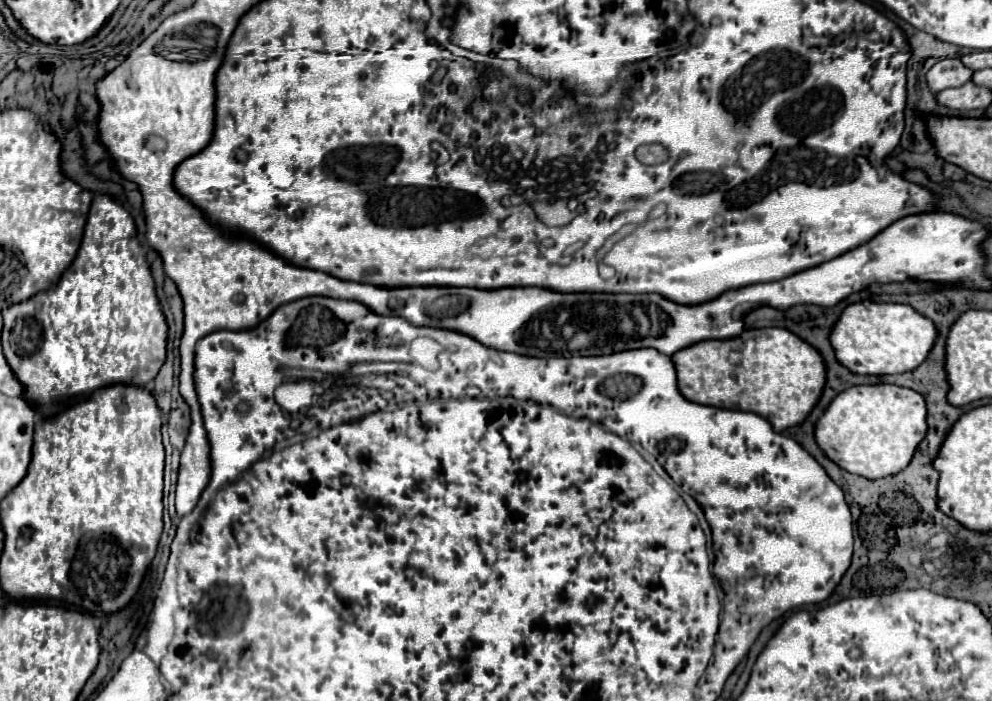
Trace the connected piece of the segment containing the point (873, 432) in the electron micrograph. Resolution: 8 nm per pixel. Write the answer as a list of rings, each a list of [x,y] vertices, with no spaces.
[[[855,385],[839,393],[815,425],[817,445],[825,455],[849,473],[865,479],[895,475],[911,461],[927,433],[923,397],[897,385]]]

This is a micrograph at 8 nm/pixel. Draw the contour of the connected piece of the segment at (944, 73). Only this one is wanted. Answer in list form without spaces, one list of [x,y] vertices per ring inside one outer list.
[[[941,59],[937,61],[929,73],[927,73],[927,83],[933,93],[939,93],[949,87],[959,87],[971,81],[973,71],[967,69],[961,59]]]

